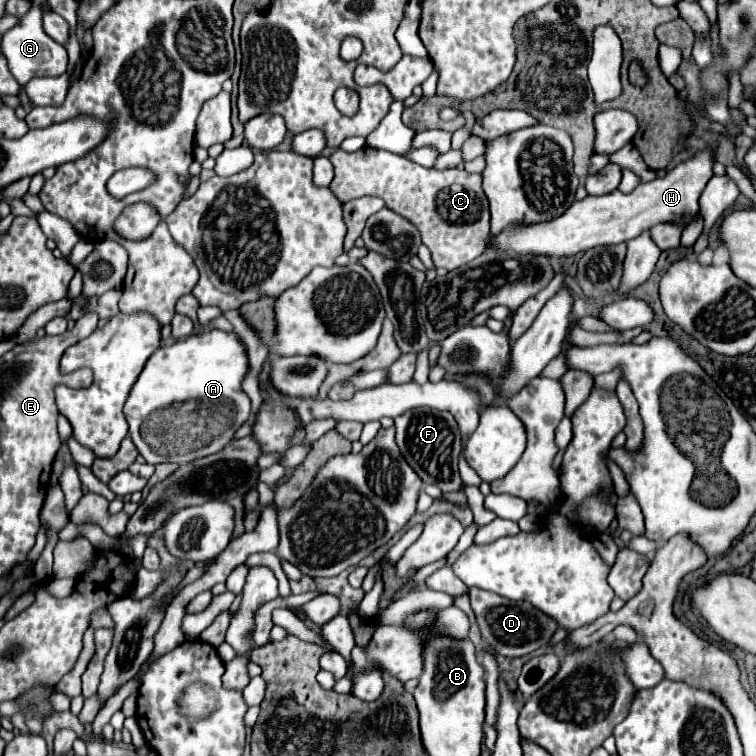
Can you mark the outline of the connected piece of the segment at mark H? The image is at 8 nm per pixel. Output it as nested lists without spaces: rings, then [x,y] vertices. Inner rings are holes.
[[[706,151],[696,153],[692,159],[676,165],[664,177],[656,177],[654,181],[640,183],[632,193],[612,191],[600,197],[584,197],[576,201],[564,215],[558,219],[536,223],[536,225],[510,225],[490,243],[496,245],[498,251],[516,251],[516,253],[534,253],[548,257],[568,257],[580,251],[598,247],[598,245],[618,245],[626,243],[632,237],[652,229],[652,225],[676,221],[676,225],[688,227],[692,219],[700,213],[698,197],[712,177],[712,155]]]

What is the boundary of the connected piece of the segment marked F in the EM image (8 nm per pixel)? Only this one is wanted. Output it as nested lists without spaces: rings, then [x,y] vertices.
[[[414,409],[396,417],[394,425],[396,425],[396,443],[400,447],[400,453],[404,455],[408,465],[416,469],[416,473],[426,485],[434,483],[442,491],[454,491],[462,487],[460,483],[462,479],[458,473],[458,455],[462,449],[460,431],[450,413],[446,411],[420,413]]]

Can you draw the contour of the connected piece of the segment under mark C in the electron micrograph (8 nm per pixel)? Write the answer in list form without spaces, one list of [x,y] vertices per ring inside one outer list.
[[[362,147],[354,153],[338,149],[330,155],[330,161],[336,173],[332,179],[332,193],[336,193],[342,203],[366,195],[382,197],[388,209],[394,209],[418,227],[424,245],[432,251],[436,267],[452,271],[486,251],[490,211],[480,173],[468,173],[460,167],[442,171],[426,169],[406,157],[372,147]]]

